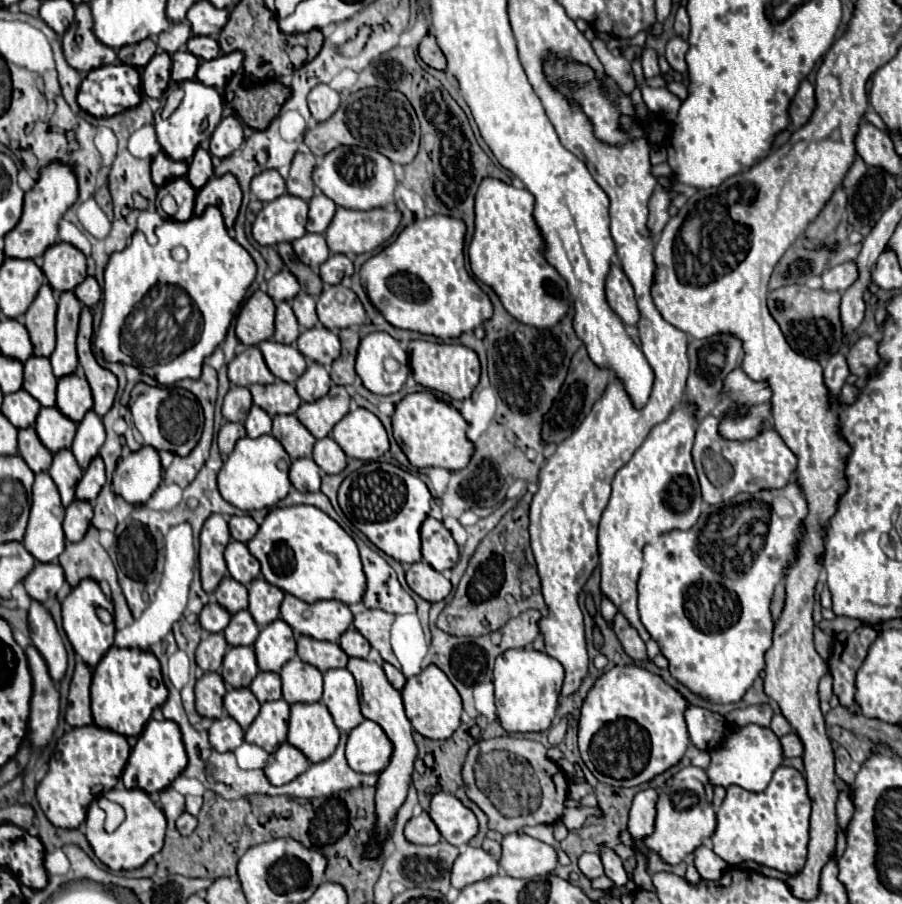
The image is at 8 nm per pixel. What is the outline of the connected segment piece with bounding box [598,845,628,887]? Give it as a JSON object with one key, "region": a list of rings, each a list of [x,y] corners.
{"region":[[[604,845],[598,855],[600,855],[600,859],[602,859],[604,873],[616,883],[616,887],[624,887],[626,881],[628,881],[628,875],[626,875],[626,871],[624,871],[624,867],[622,867],[622,859],[614,853],[614,849],[610,849],[610,847]]]}

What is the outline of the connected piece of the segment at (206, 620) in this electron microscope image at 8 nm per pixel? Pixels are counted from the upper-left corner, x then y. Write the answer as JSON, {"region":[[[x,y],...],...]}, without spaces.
{"region":[[[214,599],[200,613],[200,625],[210,633],[224,631],[228,623],[230,623],[230,613],[222,605],[218,605]]]}

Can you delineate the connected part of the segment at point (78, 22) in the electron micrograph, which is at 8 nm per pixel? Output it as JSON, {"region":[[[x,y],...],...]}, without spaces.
{"region":[[[86,3],[76,7],[76,17],[62,37],[62,47],[68,65],[80,73],[88,73],[102,65],[118,63],[118,55],[112,47],[98,43],[92,31],[92,13]]]}

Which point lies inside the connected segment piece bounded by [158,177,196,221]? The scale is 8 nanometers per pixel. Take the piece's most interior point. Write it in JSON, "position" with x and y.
{"position":[180,189]}

